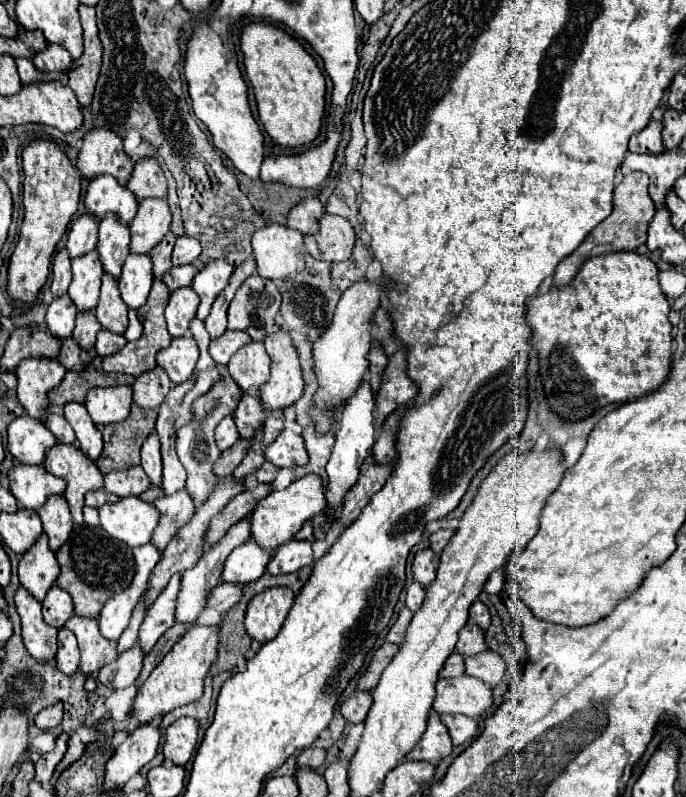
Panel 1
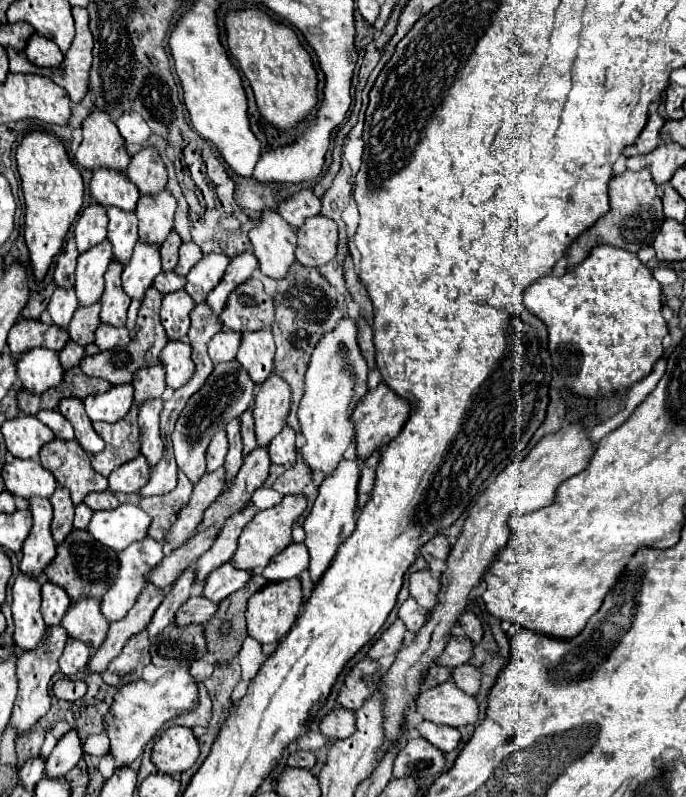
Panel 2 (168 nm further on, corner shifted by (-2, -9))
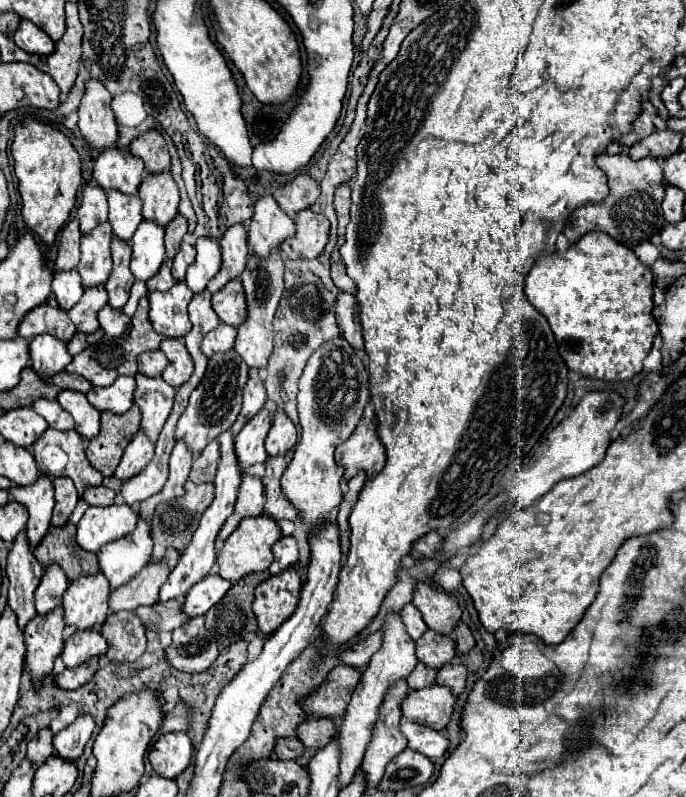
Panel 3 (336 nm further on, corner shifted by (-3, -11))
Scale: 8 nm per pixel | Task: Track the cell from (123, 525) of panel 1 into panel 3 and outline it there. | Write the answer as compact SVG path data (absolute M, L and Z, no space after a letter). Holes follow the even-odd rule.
M126 503L110 507L88 507L78 523L76 541L82 549L98 553L106 543L130 535L136 523L138 513Z

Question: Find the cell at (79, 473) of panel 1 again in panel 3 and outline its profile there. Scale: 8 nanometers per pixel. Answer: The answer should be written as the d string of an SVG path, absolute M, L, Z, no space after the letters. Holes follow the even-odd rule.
M46 429L46 433L42 437L38 437L38 441L34 443L32 449L34 449L34 457L36 457L40 473L50 475L50 477L70 477L78 489L78 497L82 497L88 487L102 485L102 475L88 463L86 455L84 455L84 439L76 431L62 433L56 429Z

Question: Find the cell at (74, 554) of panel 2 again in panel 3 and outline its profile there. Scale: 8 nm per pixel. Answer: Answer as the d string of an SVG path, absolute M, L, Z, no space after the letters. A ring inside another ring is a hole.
M68 523L62 529L52 529L46 533L46 539L42 539L42 545L38 545L38 551L34 551L36 559L42 567L58 565L68 581L76 581L86 575L96 575L100 571L100 563L96 553L84 551L76 541L76 525Z

